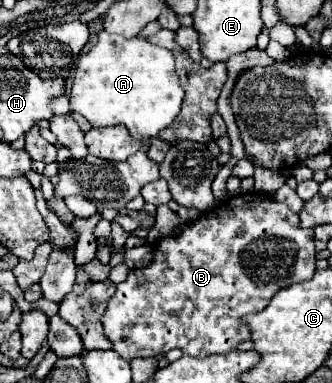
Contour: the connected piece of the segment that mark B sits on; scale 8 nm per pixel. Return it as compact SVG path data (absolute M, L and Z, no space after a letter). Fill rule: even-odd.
M244 193L216 205L212 211L186 223L176 235L162 237L154 245L154 257L146 267L132 269L116 293L108 299L102 327L112 349L126 361L136 357L156 357L174 347L192 357L234 351L250 339L250 329L242 317L262 311L274 293L294 283L312 279L316 271L314 229L300 227L300 219L284 203L258 193Z

